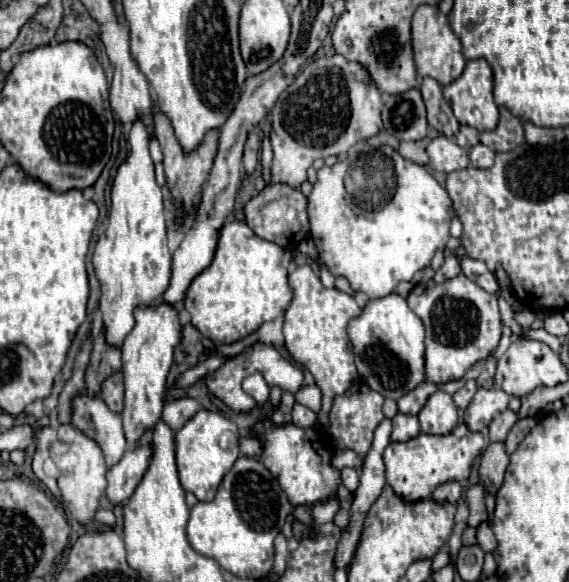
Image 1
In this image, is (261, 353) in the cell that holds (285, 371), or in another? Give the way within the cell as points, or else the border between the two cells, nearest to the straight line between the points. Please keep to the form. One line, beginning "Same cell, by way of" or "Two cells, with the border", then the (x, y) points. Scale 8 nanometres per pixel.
Same cell, by way of (272, 364)

